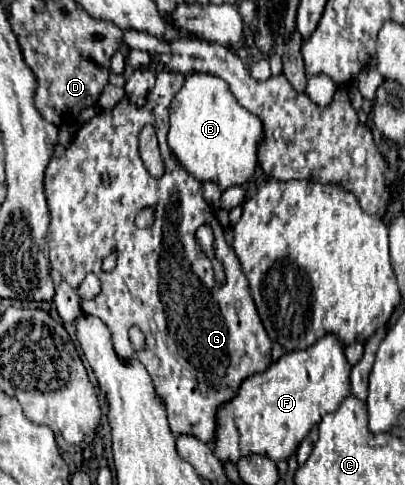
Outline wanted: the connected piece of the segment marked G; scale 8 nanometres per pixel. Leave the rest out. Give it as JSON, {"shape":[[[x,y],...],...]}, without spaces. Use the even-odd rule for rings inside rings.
{"shape":[[[164,70],[158,74],[156,86],[146,94],[146,104],[136,106],[124,96],[110,112],[102,112],[86,122],[68,144],[64,156],[52,158],[46,168],[46,198],[50,208],[50,264],[54,270],[62,274],[62,278],[78,288],[84,280],[86,272],[94,272],[102,284],[102,290],[92,300],[82,300],[82,312],[100,318],[112,332],[112,346],[120,360],[138,358],[148,374],[152,376],[152,384],[162,404],[168,410],[168,424],[172,434],[178,438],[182,434],[192,434],[202,442],[214,440],[214,408],[222,404],[222,400],[230,400],[234,396],[234,388],[242,384],[246,376],[254,372],[264,372],[270,362],[272,340],[268,338],[262,320],[256,312],[256,304],[250,296],[248,280],[240,268],[240,262],[234,250],[224,240],[224,230],[218,224],[214,210],[202,198],[202,182],[198,182],[192,174],[188,174],[182,164],[176,160],[174,152],[168,148],[168,110],[176,92],[184,84],[184,74]],[[152,124],[158,136],[160,154],[164,160],[164,174],[154,178],[142,164],[138,152],[138,134],[140,128]],[[108,174],[110,186],[102,184],[102,178]],[[142,208],[154,208],[156,218],[150,228],[136,228],[134,218]],[[200,224],[210,224],[214,230],[214,252],[216,258],[222,260],[226,268],[226,284],[216,288],[214,270],[208,256],[196,242],[196,230]],[[110,250],[118,250],[118,264],[112,272],[102,272],[102,260],[110,254]],[[138,324],[146,334],[146,350],[134,352],[128,340],[130,326]]]}

